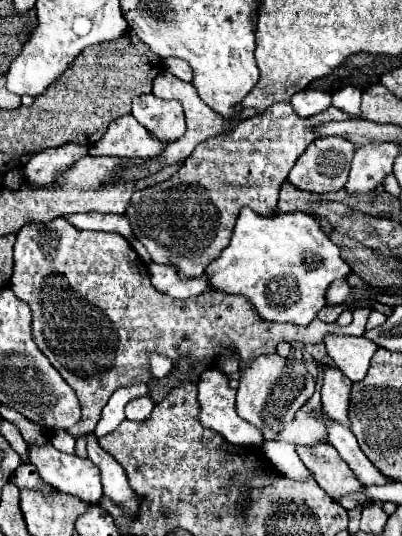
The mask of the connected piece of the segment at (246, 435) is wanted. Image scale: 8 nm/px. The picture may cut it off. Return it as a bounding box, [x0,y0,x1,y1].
[198,368,264,446]

